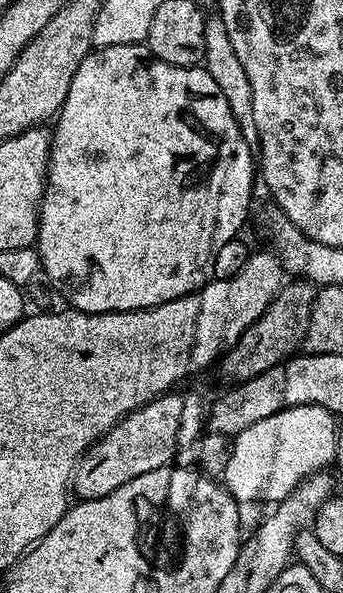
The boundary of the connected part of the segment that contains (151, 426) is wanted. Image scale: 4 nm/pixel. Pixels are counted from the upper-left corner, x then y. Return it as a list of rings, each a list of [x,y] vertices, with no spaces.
[[[172,390],[142,404],[86,448],[71,474],[73,492],[79,500],[96,500],[141,474],[149,474],[149,470],[168,467],[180,446],[200,436],[205,428],[205,400],[203,404],[197,393],[179,391],[183,390]]]

